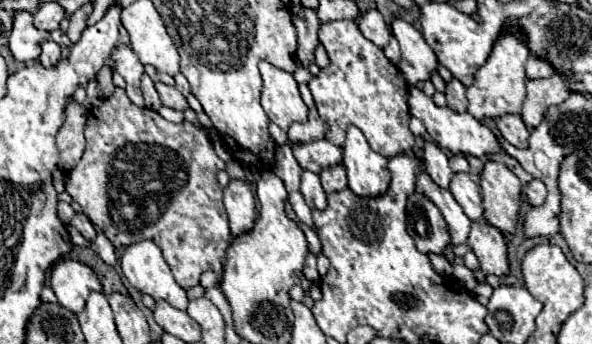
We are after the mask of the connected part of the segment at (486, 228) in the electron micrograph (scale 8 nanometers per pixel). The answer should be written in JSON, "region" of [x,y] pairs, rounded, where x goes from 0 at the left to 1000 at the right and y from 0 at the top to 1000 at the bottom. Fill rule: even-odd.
{"region":[[[818,640],[797,645],[791,709],[811,756],[811,773],[814,773],[814,785],[807,791],[811,808],[818,808],[821,797],[841,797],[841,802],[861,797],[858,715],[845,669],[838,663],[831,669],[831,657]]]}

